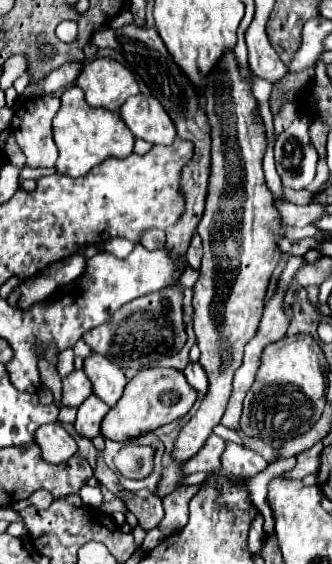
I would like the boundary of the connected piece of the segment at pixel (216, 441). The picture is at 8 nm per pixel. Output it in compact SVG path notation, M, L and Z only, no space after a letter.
M212 434L206 440L206 444L200 448L200 452L192 460L188 460L184 464L182 474L188 476L194 470L200 470L200 472L212 472L212 470L216 470L216 466L220 466L220 454L224 452L224 446L226 446L226 442L220 436Z

